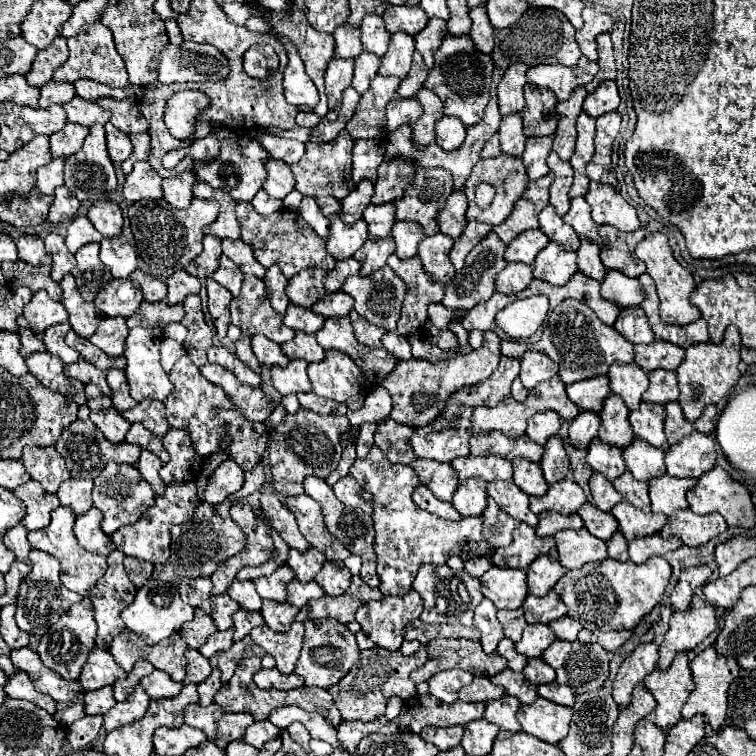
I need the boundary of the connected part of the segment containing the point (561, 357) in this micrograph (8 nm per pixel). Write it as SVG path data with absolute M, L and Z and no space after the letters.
M575 298L563 300L555 310L549 312L549 318L547 318L545 330L543 330L543 338L539 342L531 344L531 342L505 340L505 342L501 342L501 350L509 358L521 358L523 352L527 352L527 350L539 350L539 352L547 354L555 364L559 364L559 378L565 386L585 380L585 378L607 374L607 370L613 362L629 364L629 362L633 362L633 356L635 356L633 344L629 344L613 326L603 324L597 318L597 314L593 314L587 308L585 302L575 300Z

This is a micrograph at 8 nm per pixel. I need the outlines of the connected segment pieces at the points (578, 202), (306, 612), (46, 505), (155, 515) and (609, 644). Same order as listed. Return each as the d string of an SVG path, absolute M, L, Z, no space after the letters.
M573 198L573 200L571 200L571 208L569 208L569 212L563 216L563 220L565 220L567 224L571 224L581 238L589 238L589 240L593 240L595 244L599 244L599 248L601 248L603 240L601 240L601 236L597 234L597 224L595 224L593 218L591 218L591 208L589 208L589 204L587 204L585 198Z
M359 576L351 578L351 584L361 584L359 586L349 586L347 592L339 598L331 598L331 596L323 596L319 600L311 600L303 610L301 616L303 618L335 618L341 624L353 622L355 620L355 612L361 604L365 604L367 600L373 598L381 598L381 590L379 588L371 588L367 586Z
M29 480L29 484L23 484L21 488L15 488L13 494L21 498L27 506L27 514L21 520L21 524L27 530L41 530L49 524L51 512L59 506L59 500L55 494L47 494L41 484L35 480Z
M173 484L167 486L163 496L155 498L155 506L151 506L149 510L145 510L141 514L141 518L125 528L119 528L111 540L117 546L117 550L121 550L125 556L135 556L139 560L147 560L151 564L165 564L165 560L169 558L169 542L171 542L171 528L175 524L183 524L185 520L189 520L195 512L199 504L199 496L195 490L195 484Z
M621 630L621 632L591 632L591 640L589 642L597 642L601 644L607 652L615 652L617 648L623 646L623 642L631 636L629 630Z

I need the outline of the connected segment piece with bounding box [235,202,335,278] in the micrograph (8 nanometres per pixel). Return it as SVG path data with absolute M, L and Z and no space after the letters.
M237 202L235 212L241 224L241 240L253 246L257 260L265 268L271 268L275 264L281 268L281 272L287 278L293 278L305 268L321 268L325 272L335 268L333 258L331 258L331 266L327 266L329 254L325 250L325 242L313 232L313 228L309 228L309 224L305 224L305 220L301 220L301 216L297 216L297 212L283 208L271 216L261 216L255 212L251 202Z

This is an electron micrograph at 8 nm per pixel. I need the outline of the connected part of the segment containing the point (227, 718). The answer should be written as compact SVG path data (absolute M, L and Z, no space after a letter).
M189 704L183 710L183 714L185 714L185 724L203 730L207 734L207 740L215 742L221 750L225 750L229 742L241 740L245 728L253 722L253 716L221 712L217 704L209 704L205 708L199 704Z

